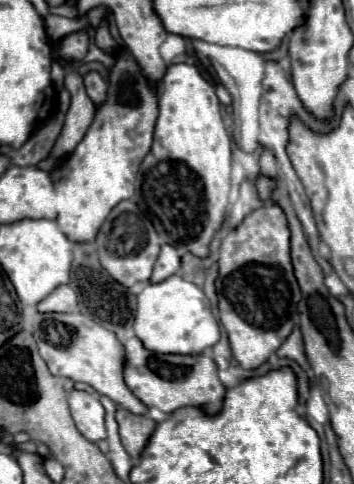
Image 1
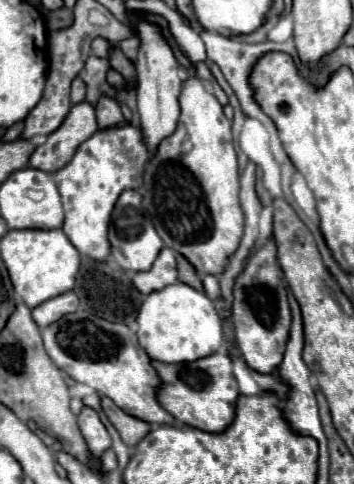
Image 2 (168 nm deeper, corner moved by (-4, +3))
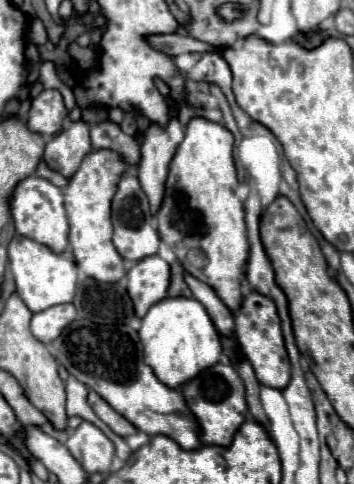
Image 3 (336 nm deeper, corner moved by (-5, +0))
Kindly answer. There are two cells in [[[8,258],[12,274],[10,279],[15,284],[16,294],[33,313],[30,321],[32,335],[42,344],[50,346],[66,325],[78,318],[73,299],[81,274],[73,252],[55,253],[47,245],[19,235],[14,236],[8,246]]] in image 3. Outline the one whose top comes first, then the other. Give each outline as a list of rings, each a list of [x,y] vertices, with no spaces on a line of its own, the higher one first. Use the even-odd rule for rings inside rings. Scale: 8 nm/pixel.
[[[19,235],[14,236],[8,246],[8,258],[12,274],[10,279],[15,284],[16,294],[32,313],[42,312],[60,304],[73,303],[81,274],[72,251],[55,253],[47,245]]]
[[[73,303],[53,306],[42,312],[33,313],[30,321],[32,335],[42,344],[51,345],[62,330],[77,319],[77,309]]]

